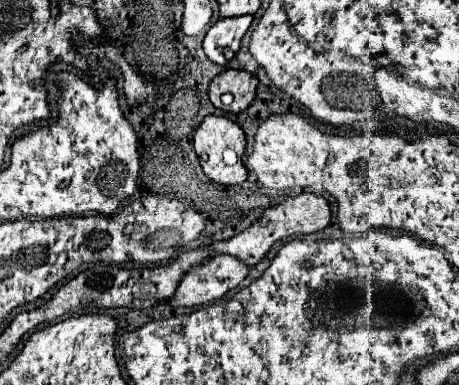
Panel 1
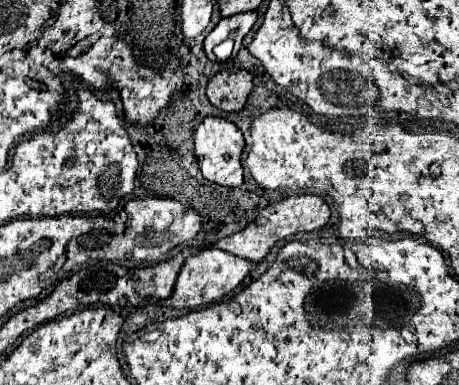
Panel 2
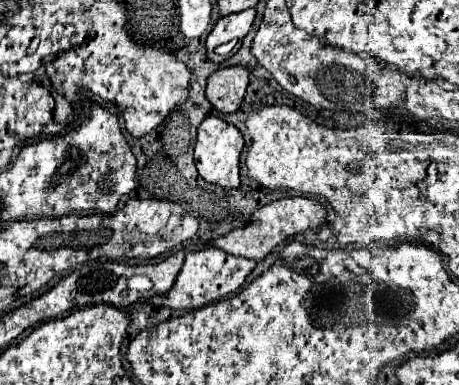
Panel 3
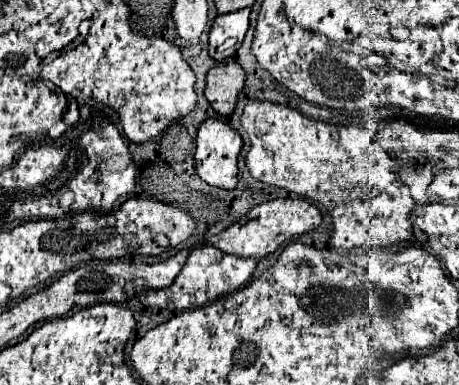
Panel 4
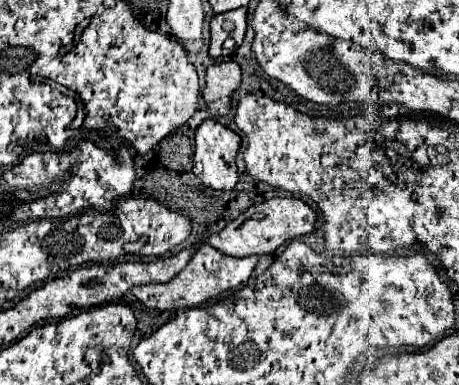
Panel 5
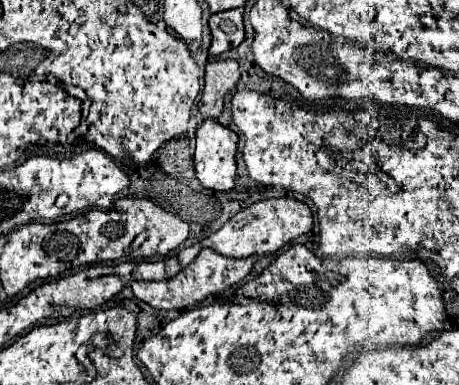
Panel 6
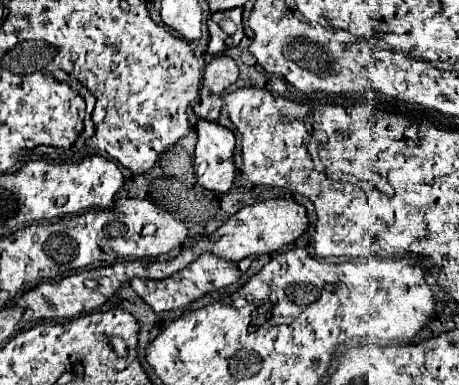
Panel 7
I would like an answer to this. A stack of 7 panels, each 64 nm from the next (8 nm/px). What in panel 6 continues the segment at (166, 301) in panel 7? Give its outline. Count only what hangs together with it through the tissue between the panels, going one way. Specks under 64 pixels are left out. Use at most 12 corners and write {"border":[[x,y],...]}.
{"border":[[202,248],[174,278],[134,282],[136,298],[182,310],[250,274],[256,256]]}

